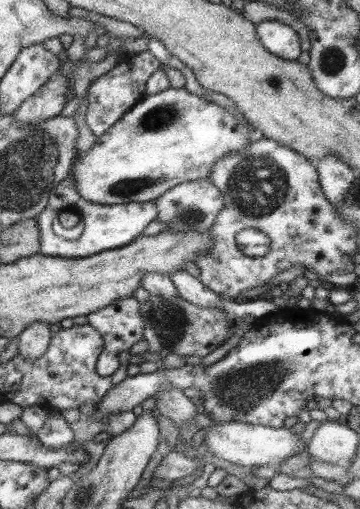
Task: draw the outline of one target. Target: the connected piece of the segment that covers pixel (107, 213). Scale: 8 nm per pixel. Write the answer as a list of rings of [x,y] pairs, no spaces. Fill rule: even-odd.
[[[69,175],[52,189],[47,195],[48,201],[44,210],[35,218],[39,232],[39,253],[43,256],[57,258],[85,258],[103,251],[112,251],[114,248],[124,247],[137,236],[142,235],[143,229],[150,222],[156,220],[156,209],[153,202],[134,202],[128,204],[99,205],[82,200],[73,187],[72,175]],[[60,212],[74,213],[83,220],[84,230],[73,241],[70,237],[55,236],[51,230],[51,221]]]

